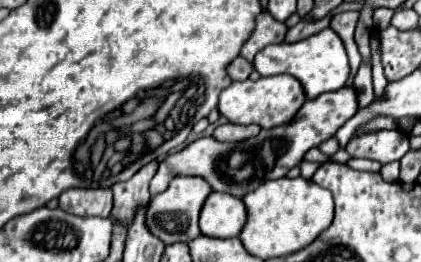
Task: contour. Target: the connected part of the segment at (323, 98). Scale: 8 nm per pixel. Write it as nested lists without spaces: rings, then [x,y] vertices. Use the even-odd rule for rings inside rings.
[[[350,85],[336,89],[334,93],[324,93],[312,101],[306,101],[296,117],[280,127],[262,129],[258,137],[240,141],[240,143],[218,143],[214,137],[200,137],[178,153],[168,155],[156,175],[150,181],[150,195],[158,195],[168,187],[168,183],[178,175],[200,175],[208,179],[212,191],[230,193],[242,199],[246,193],[260,187],[264,181],[284,177],[292,167],[296,167],[308,149],[318,147],[326,139],[330,139],[352,115],[358,111],[360,91]],[[236,159],[236,161],[232,161]]]

